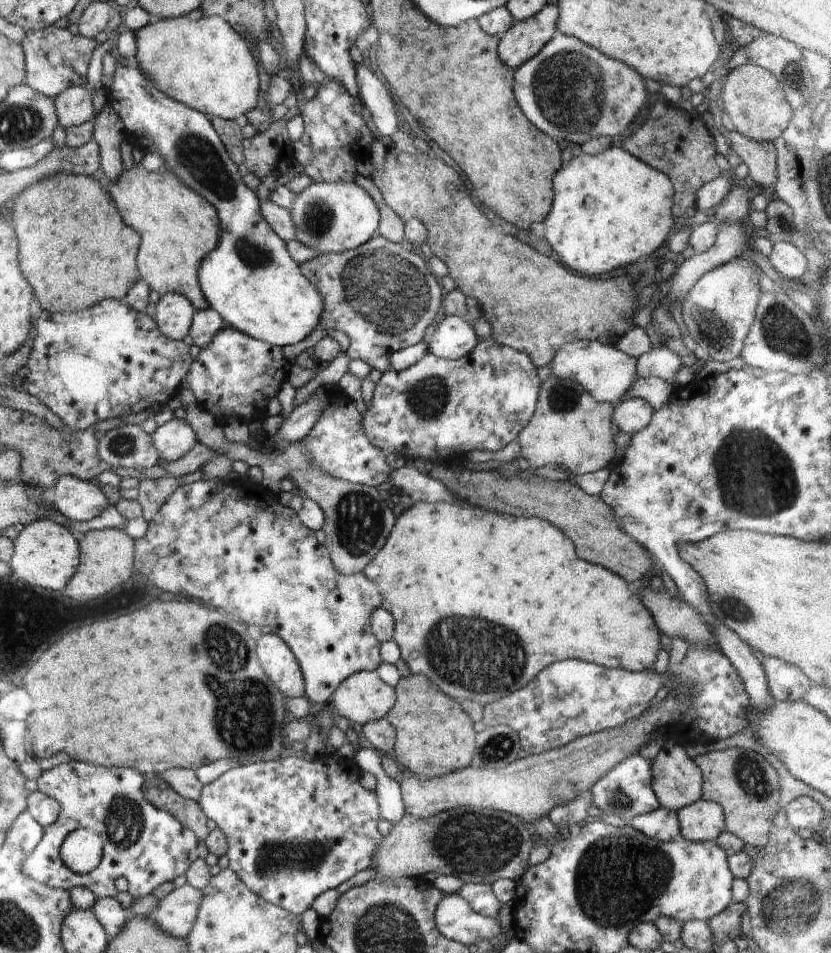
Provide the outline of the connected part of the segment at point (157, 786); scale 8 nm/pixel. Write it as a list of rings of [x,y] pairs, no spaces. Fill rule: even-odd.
[[[159,776],[146,778],[144,795],[157,809],[170,813],[177,817],[182,825],[193,829],[193,832],[197,833],[198,840],[207,839],[208,820],[198,801],[183,797]]]

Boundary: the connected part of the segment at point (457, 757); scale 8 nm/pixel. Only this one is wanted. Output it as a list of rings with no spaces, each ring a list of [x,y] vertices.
[[[424,675],[400,677],[395,691],[396,704],[385,717],[396,729],[395,747],[391,754],[400,766],[426,780],[444,777],[472,764],[477,732],[458,702],[442,694]]]

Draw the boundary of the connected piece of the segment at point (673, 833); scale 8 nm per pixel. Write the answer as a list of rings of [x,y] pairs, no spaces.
[[[662,806],[655,811],[635,816],[629,821],[629,826],[654,840],[664,842],[674,841],[681,834],[677,811]]]

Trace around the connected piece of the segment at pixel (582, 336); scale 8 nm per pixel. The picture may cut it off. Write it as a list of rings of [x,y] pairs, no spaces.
[[[388,147],[385,155],[384,165],[380,168],[375,168],[371,173],[372,182],[376,185],[376,188],[382,193],[383,202],[386,203],[398,216],[402,219],[402,222],[406,224],[410,219],[418,219],[427,228],[427,243],[429,244],[434,256],[438,256],[450,270],[450,278],[456,282],[456,286],[470,298],[476,298],[482,306],[482,312],[484,312],[484,318],[491,324],[492,335],[491,338],[497,343],[503,344],[504,347],[510,347],[514,350],[523,352],[526,356],[530,357],[530,360],[534,363],[535,367],[546,366],[550,364],[554,358],[556,351],[566,344],[566,342],[576,341],[598,341],[605,345],[616,346],[616,342],[624,336],[624,333],[634,325],[633,318],[637,313],[638,304],[635,299],[637,288],[632,288],[632,282],[628,276],[619,276],[611,278],[610,280],[600,280],[599,278],[586,278],[586,276],[574,276],[572,272],[568,272],[562,264],[558,264],[556,260],[548,258],[548,256],[542,256],[538,254],[536,250],[532,250],[528,244],[522,244],[520,240],[508,236],[508,234],[502,234],[498,232],[492,222],[474,206],[472,198],[470,198],[470,192],[466,190],[466,186],[462,186],[462,178],[456,170],[452,170],[448,164],[444,164],[440,158],[430,158],[426,154],[422,154],[420,150],[414,151],[412,154],[407,152],[400,152],[396,147]]]

